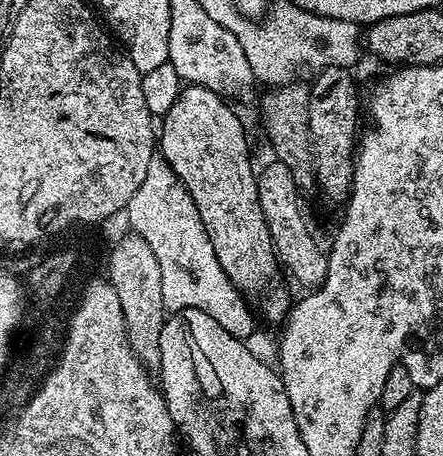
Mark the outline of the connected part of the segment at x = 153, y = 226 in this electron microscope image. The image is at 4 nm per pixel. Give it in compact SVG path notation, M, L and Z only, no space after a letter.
M155 157L152 165L148 165L148 174L140 189L132 193L124 215L130 218L129 230L146 241L148 249L152 249L156 255L156 262L160 265L160 289L164 293L167 312L200 309L208 313L208 317L212 317L220 329L232 333L232 337L249 340L249 335L254 331L255 312L232 286L224 269L220 269L220 261L216 261L216 253L212 249L212 241L208 241L200 213L188 189L165 159Z

